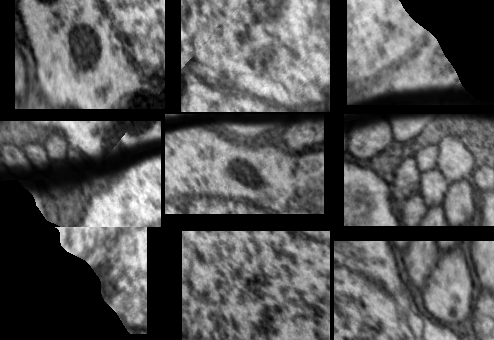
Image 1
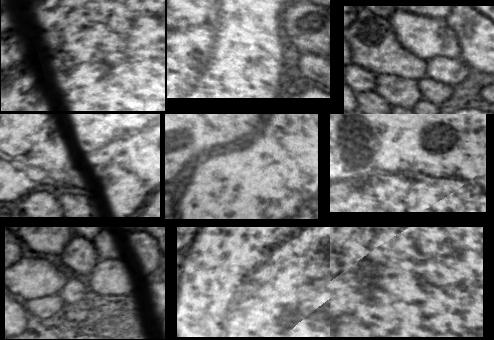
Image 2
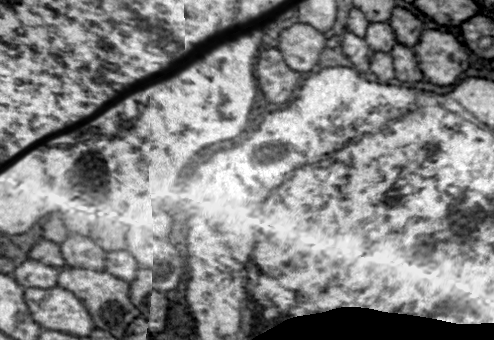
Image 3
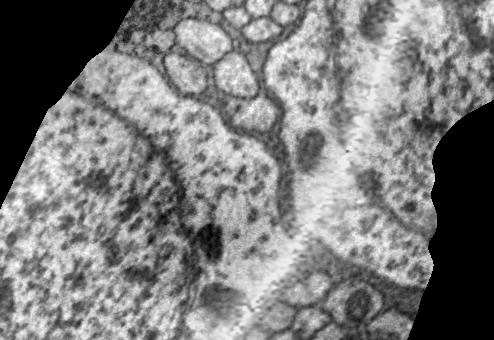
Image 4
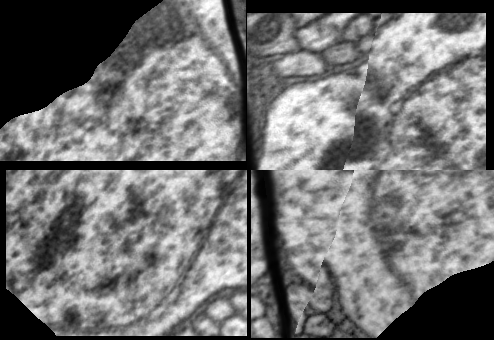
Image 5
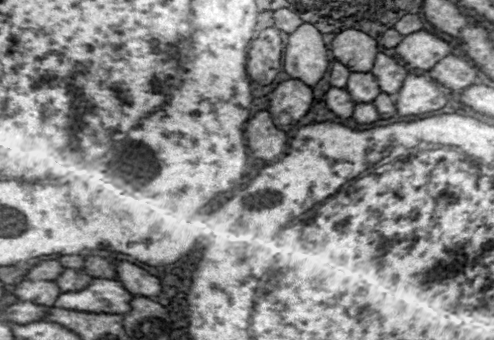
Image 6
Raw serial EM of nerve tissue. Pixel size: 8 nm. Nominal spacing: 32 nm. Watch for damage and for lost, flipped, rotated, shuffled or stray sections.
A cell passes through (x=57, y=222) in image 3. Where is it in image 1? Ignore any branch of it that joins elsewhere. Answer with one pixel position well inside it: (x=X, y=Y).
(x=57, y=149)

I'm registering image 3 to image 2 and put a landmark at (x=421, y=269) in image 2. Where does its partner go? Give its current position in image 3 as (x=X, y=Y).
(x=59, y=70)

